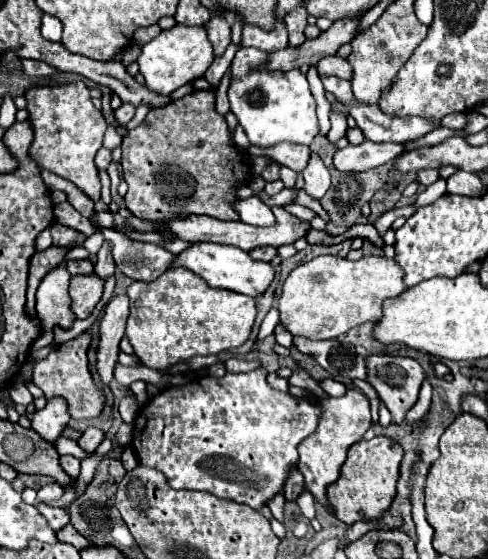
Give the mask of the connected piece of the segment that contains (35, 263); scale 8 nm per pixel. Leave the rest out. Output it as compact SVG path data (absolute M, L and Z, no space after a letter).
M48 247L46 251L42 251L42 253L34 253L34 255L32 255L32 259L30 259L29 263L25 306L26 313L31 317L36 316L36 287L38 287L38 283L40 283L42 275L44 275L46 271L50 271L50 269L58 267L58 265L62 263L62 259L64 259L66 251L68 251L68 249L64 249L64 247Z

